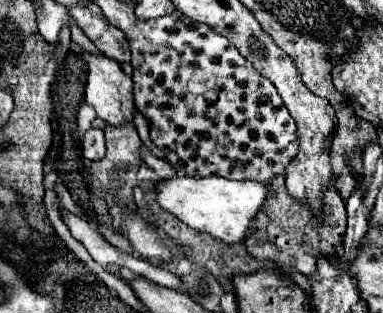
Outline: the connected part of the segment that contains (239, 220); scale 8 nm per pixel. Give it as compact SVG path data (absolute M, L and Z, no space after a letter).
M220 175L202 179L172 177L158 185L158 203L196 231L204 231L224 243L242 243L250 233L256 213L264 207L268 193L268 185L258 181L230 181Z

